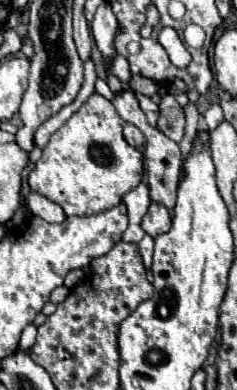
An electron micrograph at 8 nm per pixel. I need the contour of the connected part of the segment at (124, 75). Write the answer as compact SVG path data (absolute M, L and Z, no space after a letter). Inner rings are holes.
M124 56L114 58L114 62L110 64L110 72L116 74L122 82L130 82L130 68L128 68L128 60Z

